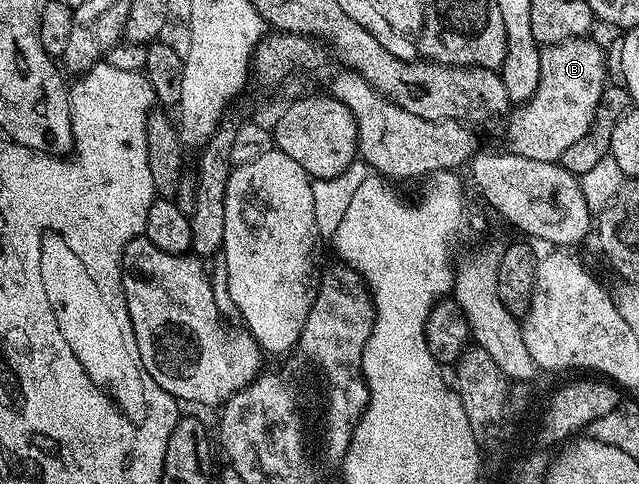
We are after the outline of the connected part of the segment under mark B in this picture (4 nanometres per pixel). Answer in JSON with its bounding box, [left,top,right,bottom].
[505,36,609,162]

